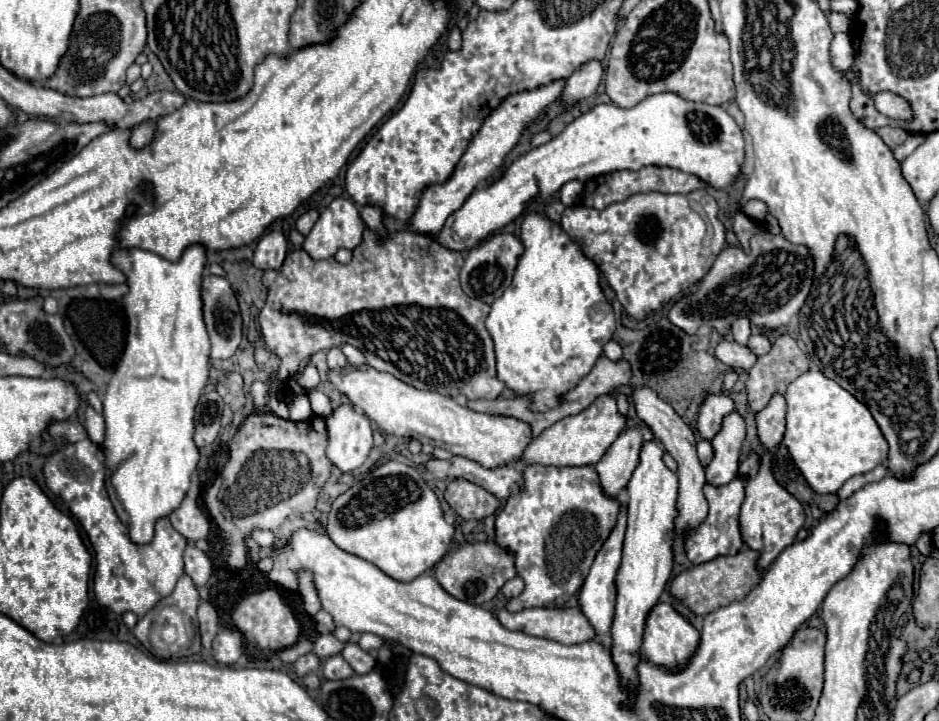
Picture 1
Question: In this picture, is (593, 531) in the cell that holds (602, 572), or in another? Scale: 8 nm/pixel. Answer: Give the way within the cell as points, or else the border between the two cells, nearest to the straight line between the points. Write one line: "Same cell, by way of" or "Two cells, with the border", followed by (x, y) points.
Two cells, with the border (577, 595), (594, 563), (596, 554), (602, 549), (604, 542), (606, 542), (612, 530), (616, 527), (620, 510), (624, 506)

